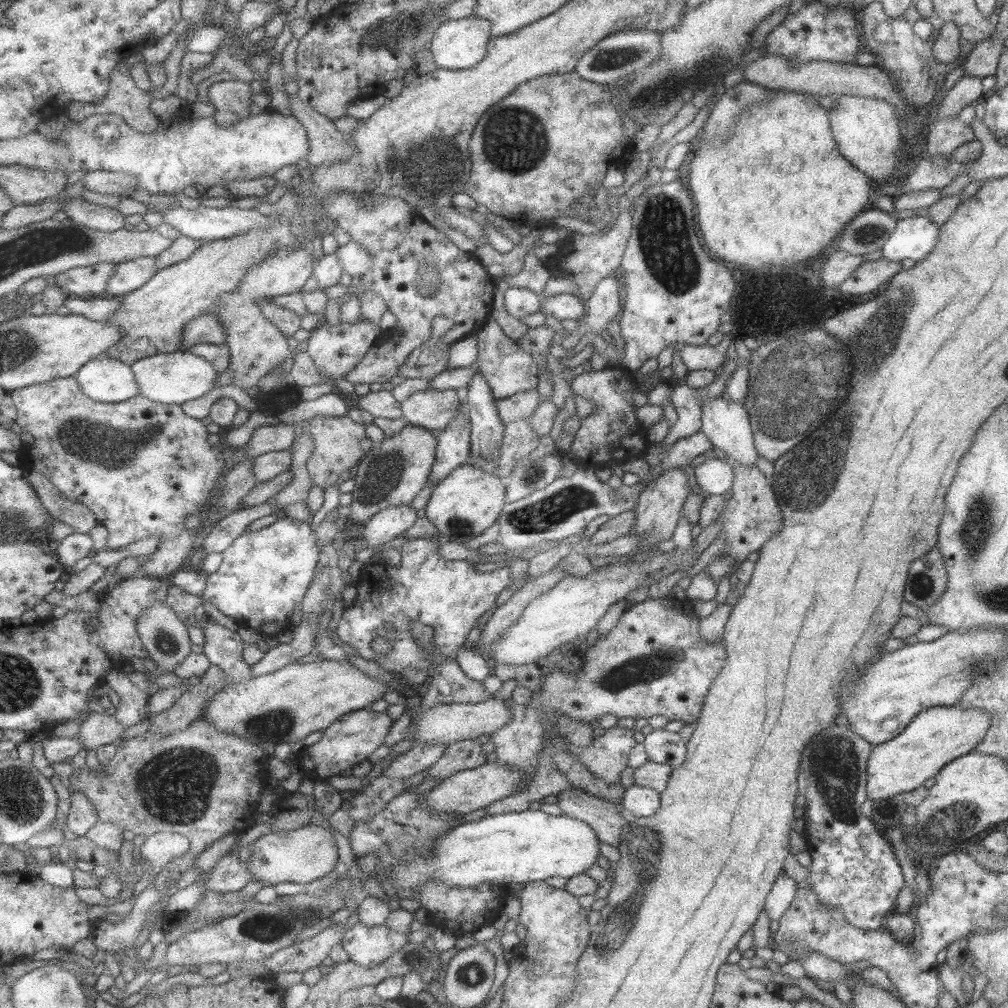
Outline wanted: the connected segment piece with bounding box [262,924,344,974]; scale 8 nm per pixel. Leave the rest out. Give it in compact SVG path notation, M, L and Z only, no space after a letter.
M343 925L329 926L319 934L315 934L313 938L301 942L295 941L290 946L280 949L262 961L264 971L276 974L286 972L303 974L308 969L318 967L333 947L341 945Z

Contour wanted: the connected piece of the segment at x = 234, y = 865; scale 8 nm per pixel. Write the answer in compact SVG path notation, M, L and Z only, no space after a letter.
M227 852L211 869L204 891L220 893L241 890L252 879L248 864L240 861L235 852Z

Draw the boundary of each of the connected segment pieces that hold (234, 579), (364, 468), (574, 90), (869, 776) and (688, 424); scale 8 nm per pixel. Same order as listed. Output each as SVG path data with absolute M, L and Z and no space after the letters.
M286 514L259 530L241 533L223 553L222 565L216 573L208 576L208 585L203 593L204 600L210 602L238 627L251 628L262 636L274 636L290 627L296 604L304 597L304 592L312 582L315 565L319 562L319 548L316 536L309 529L308 521L299 521Z
M406 424L397 434L385 436L362 457L352 471L351 481L355 484L350 503L350 522L363 524L370 516L389 506L410 504L423 489L431 474L437 440L428 429Z
M574 70L563 75L531 78L515 86L513 92L480 115L469 138L471 168L462 192L471 196L477 205L485 206L493 215L516 224L532 225L539 220L565 216L583 221L578 214L569 211L572 200L585 193L593 197L611 162L617 167L625 165L626 161L616 161L611 154L612 148L626 137L624 134L610 86L585 81Z
M933 706L927 710L921 710L915 714L907 726L895 735L895 738L882 742L881 744L872 745L866 762L866 796L871 800L881 800L895 796L900 792L909 792L918 786L923 785L927 778L935 777L936 774L948 762L954 758L962 757L964 754L971 752L986 736L987 729L991 724L991 717L983 710L977 708L959 708L959 706Z
M727 357L711 384L703 388L691 388L683 383L671 385L669 398L676 410L677 421L669 428L667 437L659 444L663 446L661 454L665 454L679 438L693 436L697 430L701 430L700 402L703 399L721 397L725 380L736 367L735 361Z

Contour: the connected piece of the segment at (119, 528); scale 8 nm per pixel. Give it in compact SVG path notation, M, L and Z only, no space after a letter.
M75 376L61 377L46 383L15 389L9 394L19 409L17 429L23 429L35 439L32 444L24 445L25 452L29 453L32 458L33 466L31 466L31 470L47 475L51 479L53 486L65 498L75 500L78 504L85 504L87 508L91 508L100 524L108 528L111 550L125 548L125 546L129 546L133 542L139 542L139 540L145 540L145 538L151 538L151 536L158 536L160 538L159 544L168 540L175 540L187 529L186 522L188 518L204 515L209 511L209 505L213 503L213 496L215 496L216 490L224 479L229 459L222 448L214 447L209 442L209 430L207 430L205 422L192 418L191 415L184 411L182 405L155 402L155 400L151 400L151 398L143 394L118 403L99 402L85 394Z

